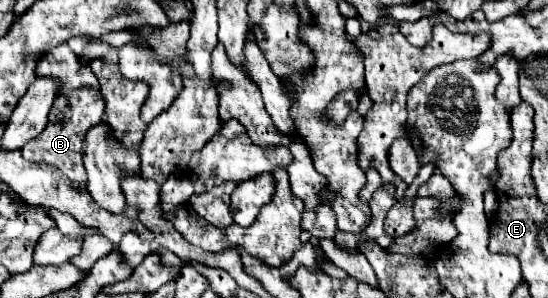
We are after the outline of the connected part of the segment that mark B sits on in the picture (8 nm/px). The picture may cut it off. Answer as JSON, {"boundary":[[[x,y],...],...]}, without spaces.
{"boundary":[[[74,93],[74,97],[56,97],[50,121],[46,129],[34,137],[34,141],[28,141],[22,147],[22,157],[28,161],[44,161],[56,169],[60,169],[70,181],[86,181],[86,171],[82,163],[82,141],[90,127],[102,121],[104,117],[104,101],[102,95],[94,97],[94,93]]]}

